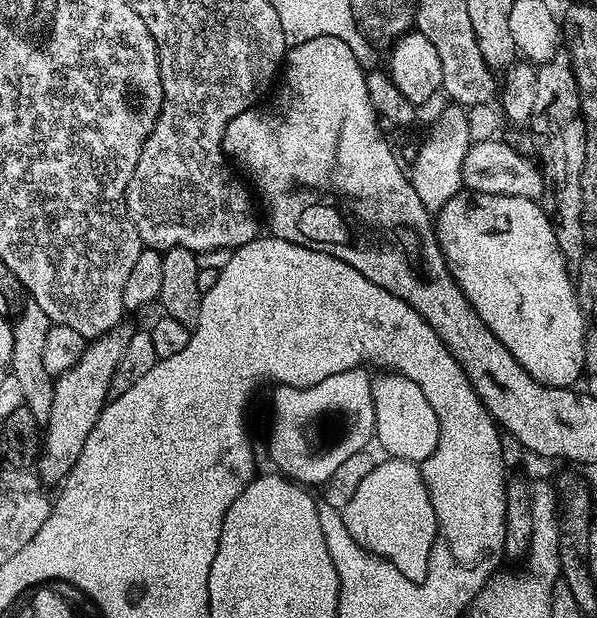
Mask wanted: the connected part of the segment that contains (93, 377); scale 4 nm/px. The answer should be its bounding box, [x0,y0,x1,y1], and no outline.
[43,326,130,458]

